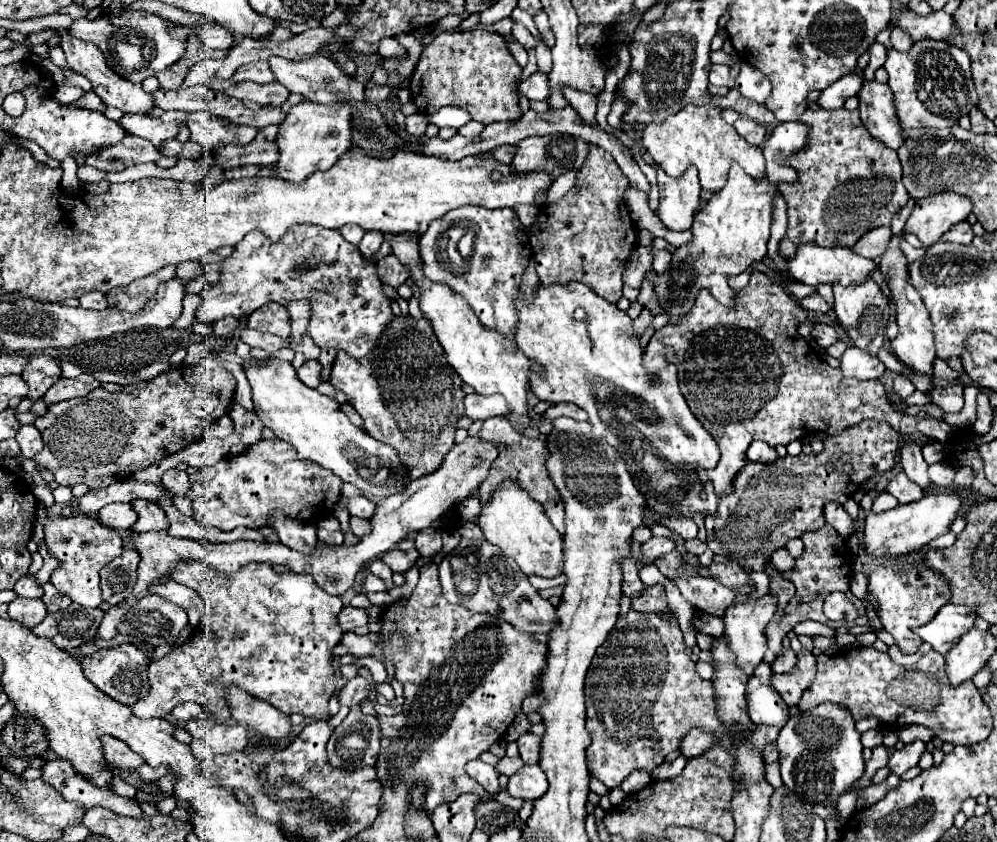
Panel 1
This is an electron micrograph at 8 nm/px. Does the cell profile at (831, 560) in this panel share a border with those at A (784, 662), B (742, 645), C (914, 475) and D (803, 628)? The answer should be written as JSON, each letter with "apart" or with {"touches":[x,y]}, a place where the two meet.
{"A":{"touches":[777,656]},"B":{"touches":[765,635]},"C":"apart","D":{"touches":[813,620]}}

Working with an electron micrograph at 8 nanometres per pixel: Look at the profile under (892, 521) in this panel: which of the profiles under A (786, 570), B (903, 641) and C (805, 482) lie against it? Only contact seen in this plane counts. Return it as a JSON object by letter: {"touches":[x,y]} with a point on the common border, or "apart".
{"A":"apart","B":{"touches":[888,557]},"C":"apart"}

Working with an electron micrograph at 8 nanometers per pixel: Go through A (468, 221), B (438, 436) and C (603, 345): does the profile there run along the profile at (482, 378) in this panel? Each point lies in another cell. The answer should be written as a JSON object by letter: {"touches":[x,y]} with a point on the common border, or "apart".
{"A":{"touches":[457,295]},"B":{"touches":[443,349]},"C":{"touches":[525,355]}}

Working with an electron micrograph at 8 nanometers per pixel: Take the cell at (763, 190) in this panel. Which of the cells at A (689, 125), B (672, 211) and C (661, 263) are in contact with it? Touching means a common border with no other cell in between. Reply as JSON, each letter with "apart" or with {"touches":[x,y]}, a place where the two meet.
{"A":{"touches":[743,170]},"B":{"touches":[694,214]},"C":{"touches":[669,266]}}

